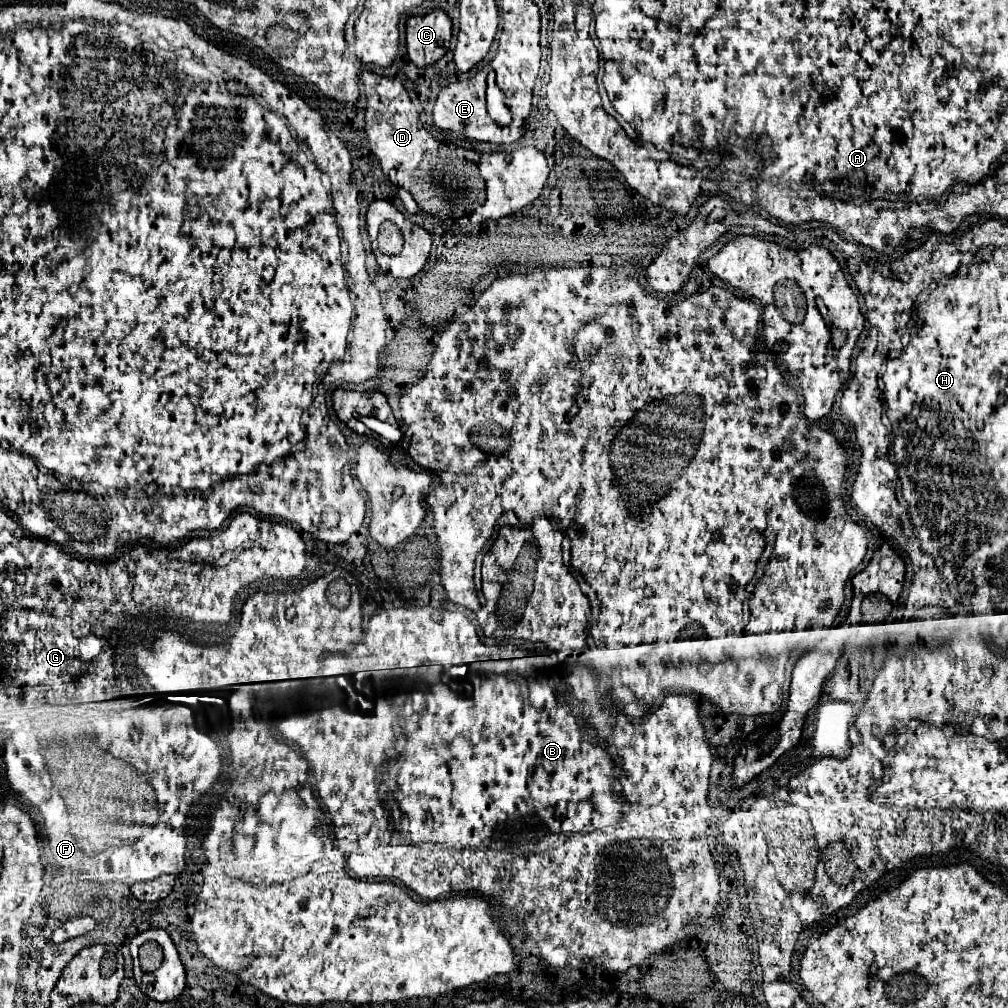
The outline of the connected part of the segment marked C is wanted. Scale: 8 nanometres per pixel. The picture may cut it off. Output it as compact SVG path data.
M432 9L426 15L414 15L406 23L406 47L410 59L418 67L426 67L444 57L450 45L452 25L442 9Z

